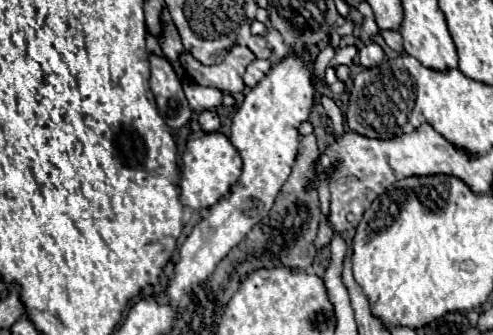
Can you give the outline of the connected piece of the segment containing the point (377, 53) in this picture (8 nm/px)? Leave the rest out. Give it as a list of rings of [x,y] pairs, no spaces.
[[[368,42],[368,44],[364,44],[360,48],[360,64],[364,68],[378,66],[382,62],[382,58],[384,58],[384,52],[382,52],[382,48],[376,42]]]

